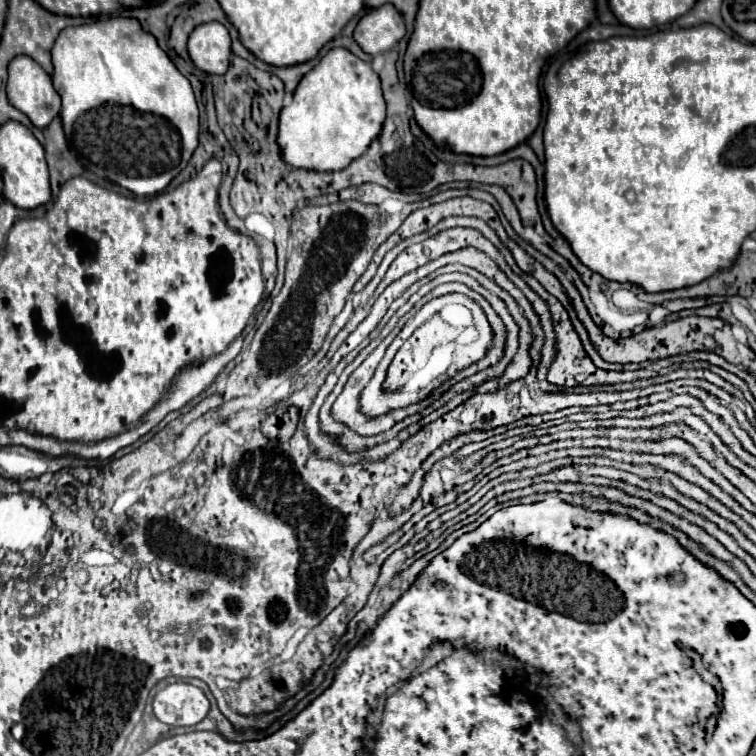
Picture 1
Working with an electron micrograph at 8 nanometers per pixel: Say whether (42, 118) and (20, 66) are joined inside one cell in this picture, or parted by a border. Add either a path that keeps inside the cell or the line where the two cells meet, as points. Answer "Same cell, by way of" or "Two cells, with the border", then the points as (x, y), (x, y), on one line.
Same cell, by way of (38, 113)

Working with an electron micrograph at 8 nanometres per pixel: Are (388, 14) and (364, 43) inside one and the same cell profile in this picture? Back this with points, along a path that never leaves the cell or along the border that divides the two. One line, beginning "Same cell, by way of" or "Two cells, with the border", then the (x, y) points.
Same cell, by way of (376, 29)

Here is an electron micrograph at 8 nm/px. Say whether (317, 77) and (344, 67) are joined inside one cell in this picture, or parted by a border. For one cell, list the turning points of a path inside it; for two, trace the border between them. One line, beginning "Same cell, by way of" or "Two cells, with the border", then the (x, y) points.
Same cell, by way of (330, 70)

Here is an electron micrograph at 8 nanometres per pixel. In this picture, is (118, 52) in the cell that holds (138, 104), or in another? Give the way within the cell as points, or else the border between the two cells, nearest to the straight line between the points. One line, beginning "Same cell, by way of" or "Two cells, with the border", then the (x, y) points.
Same cell, by way of (126, 78)

